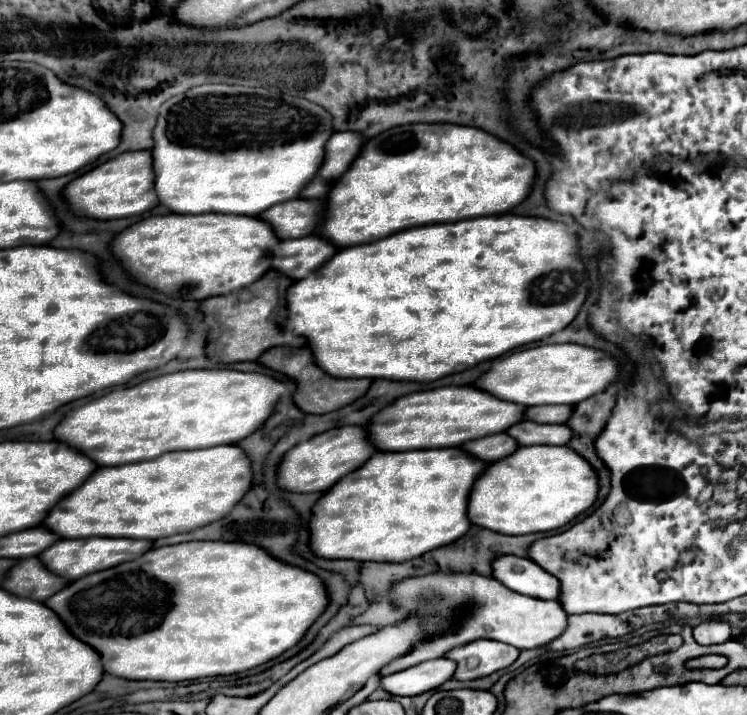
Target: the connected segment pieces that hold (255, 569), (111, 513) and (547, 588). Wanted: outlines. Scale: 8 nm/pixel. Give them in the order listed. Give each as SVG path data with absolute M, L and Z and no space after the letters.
M183 542L177 546L163 546L149 550L137 560L119 564L109 570L101 570L95 574L89 574L85 578L79 578L71 582L65 590L57 592L51 596L47 602L61 620L67 624L71 634L79 638L81 642L93 646L101 656L103 656L103 666L107 674L121 676L127 680L167 680L167 682L181 682L181 680L197 680L197 678L207 678L207 676L229 676L229 674L239 674L251 668L257 668L277 656L281 656L285 650L293 648L305 632L311 628L315 618L327 610L327 588L323 586L323 580L307 572L299 566L287 564L271 554L267 550L259 550L259 546L251 546L247 542Z
M213 446L207 450L183 450L161 454L155 460L135 462L127 466L101 468L79 490L73 490L63 502L59 502L51 514L43 520L43 526L59 534L61 538L145 538L157 540L181 532L191 532L199 526L207 526L227 516L251 490L253 470L249 454L239 446Z
M503 556L493 562L493 578L513 592L541 598L541 600L557 600L559 598L559 580L547 574L541 566L537 566L529 558Z

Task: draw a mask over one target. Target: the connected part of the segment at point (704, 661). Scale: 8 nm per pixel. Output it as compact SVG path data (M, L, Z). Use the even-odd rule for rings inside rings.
M699 656L695 660L689 660L689 668L723 668L727 664L725 656Z

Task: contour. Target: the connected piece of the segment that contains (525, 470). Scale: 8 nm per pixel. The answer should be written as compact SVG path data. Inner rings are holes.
M521 446L509 458L503 458L483 472L469 498L469 520L501 534L533 534L551 532L567 526L575 516L587 512L599 494L599 474L589 462L583 462L569 446Z

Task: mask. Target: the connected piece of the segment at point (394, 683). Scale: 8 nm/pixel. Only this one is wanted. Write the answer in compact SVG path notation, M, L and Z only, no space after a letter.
M449 658L429 660L403 672L381 678L381 688L397 696L417 696L445 684L455 674L455 662Z

